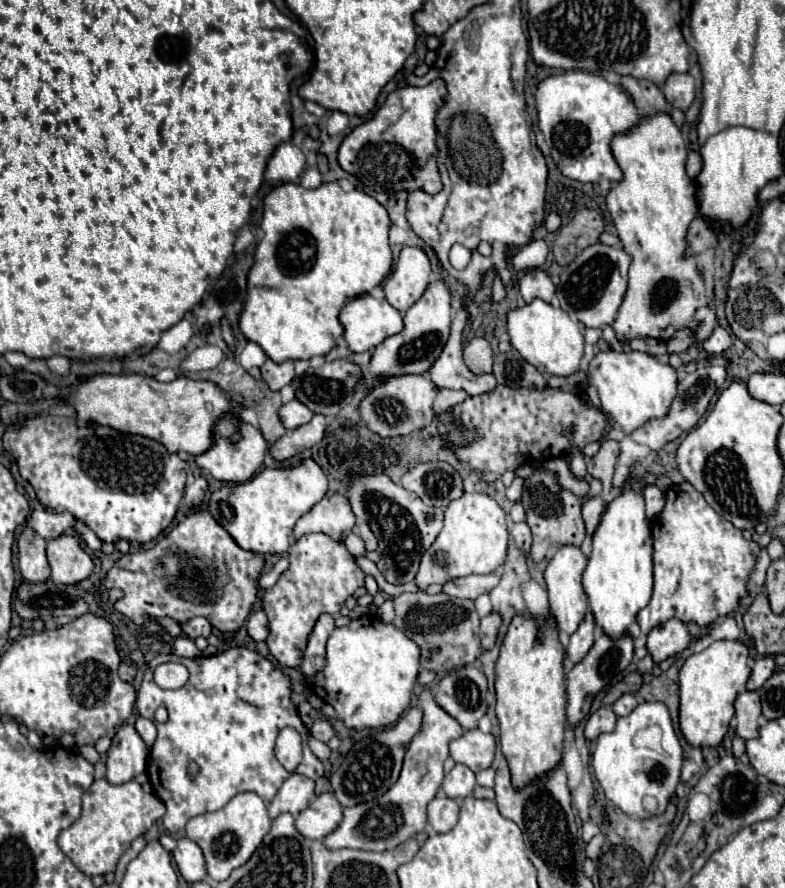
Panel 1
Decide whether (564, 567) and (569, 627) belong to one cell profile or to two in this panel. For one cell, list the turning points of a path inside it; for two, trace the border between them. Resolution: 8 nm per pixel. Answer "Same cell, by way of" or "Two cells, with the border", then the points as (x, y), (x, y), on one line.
Same cell, by way of (570, 626)

